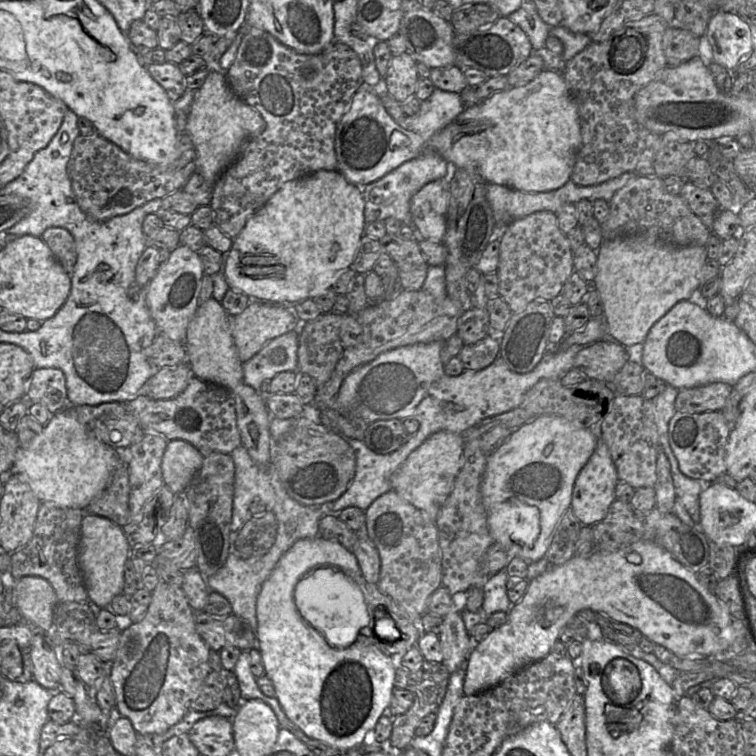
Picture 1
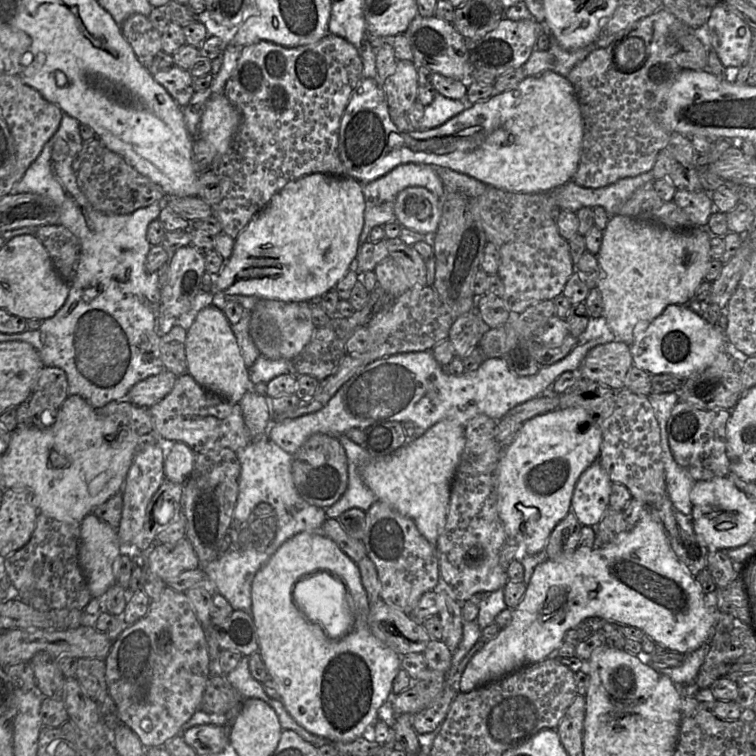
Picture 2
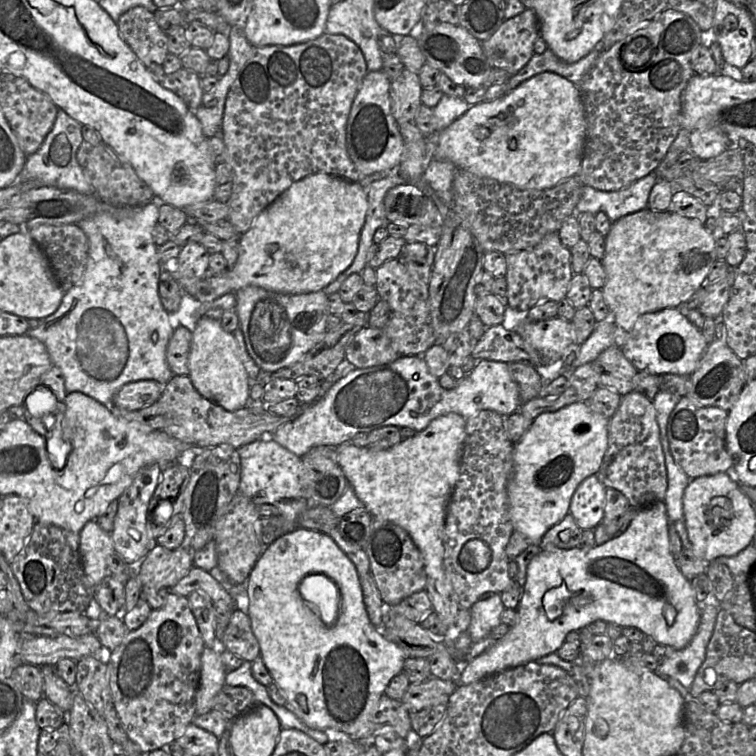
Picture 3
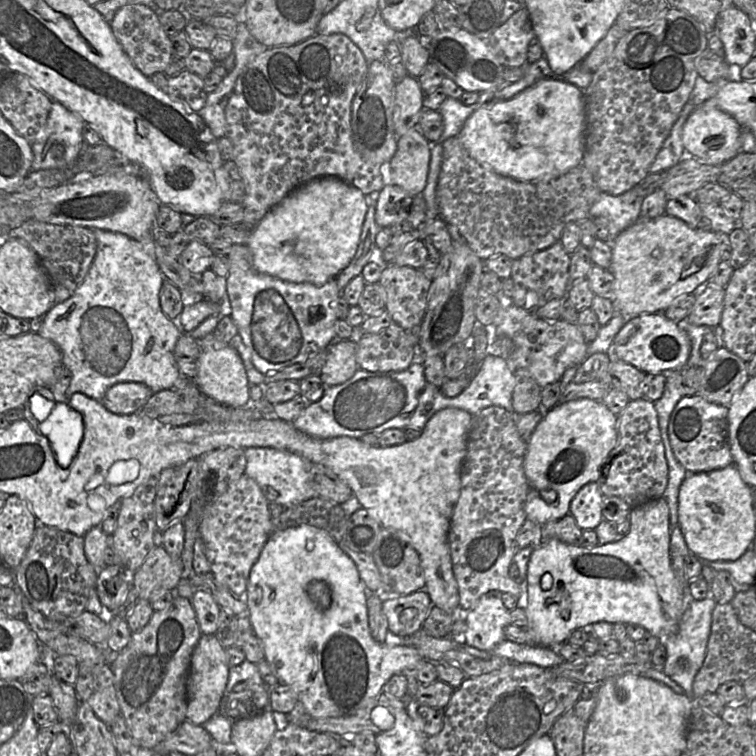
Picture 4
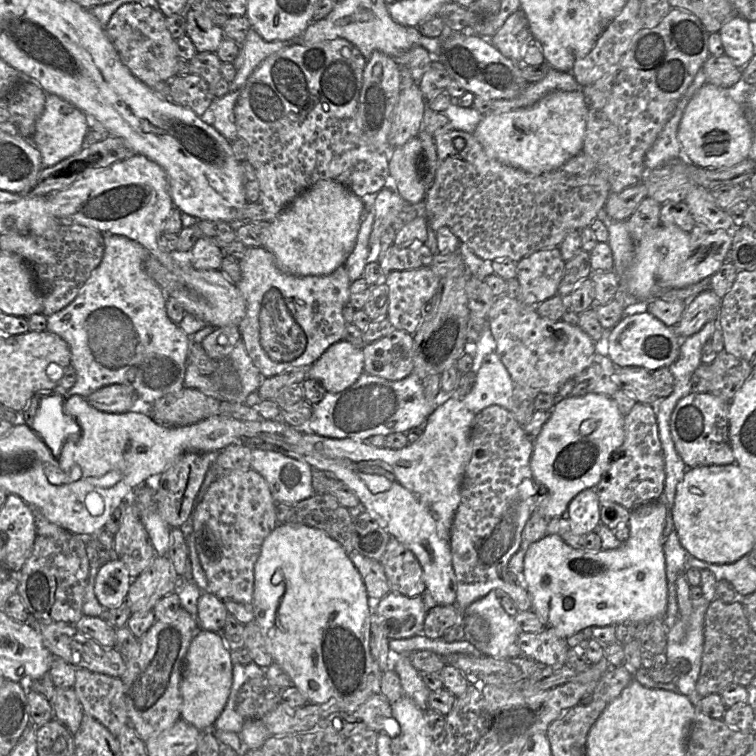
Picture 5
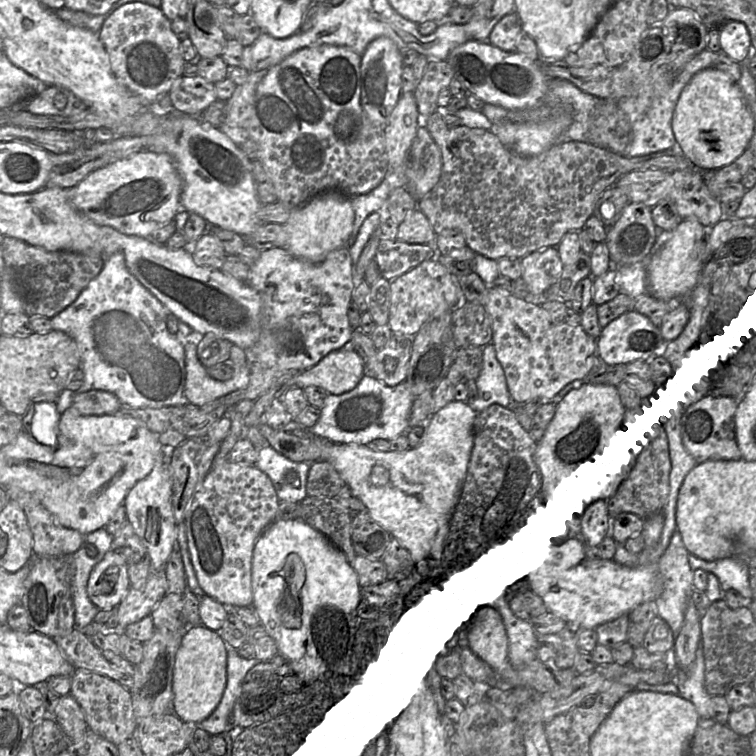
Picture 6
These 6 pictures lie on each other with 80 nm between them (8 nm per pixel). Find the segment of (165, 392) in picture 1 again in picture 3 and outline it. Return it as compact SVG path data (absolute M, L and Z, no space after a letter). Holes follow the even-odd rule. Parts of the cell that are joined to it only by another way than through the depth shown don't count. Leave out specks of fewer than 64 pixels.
M155 380L130 382L121 387L113 397L113 405L127 411L135 411L158 401L164 385Z

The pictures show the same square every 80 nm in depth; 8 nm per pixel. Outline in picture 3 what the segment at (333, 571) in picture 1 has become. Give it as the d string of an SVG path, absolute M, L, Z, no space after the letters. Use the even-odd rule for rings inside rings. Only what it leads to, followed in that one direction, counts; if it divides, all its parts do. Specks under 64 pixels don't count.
M321 574L309 575L301 581L299 592L324 624L336 623L339 616L340 593L332 580Z

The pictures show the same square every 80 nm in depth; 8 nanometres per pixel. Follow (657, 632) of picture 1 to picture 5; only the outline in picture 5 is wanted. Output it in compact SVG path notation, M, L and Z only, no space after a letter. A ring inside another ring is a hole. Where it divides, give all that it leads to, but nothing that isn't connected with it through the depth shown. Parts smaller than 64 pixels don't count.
M659 500L630 510L629 538L613 550L577 550L557 534L529 544L522 574L531 597L531 610L546 629L552 629L567 642L568 637L587 628L662 619L668 598L663 550L666 515L666 507ZM545 577L550 580L548 585Z

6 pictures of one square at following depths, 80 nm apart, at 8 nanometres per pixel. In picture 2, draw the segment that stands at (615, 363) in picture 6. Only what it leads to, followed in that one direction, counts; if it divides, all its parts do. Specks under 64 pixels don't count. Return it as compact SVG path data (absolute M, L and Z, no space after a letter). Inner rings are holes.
M672 304L652 320L647 328L638 334L634 342L630 345L630 352L633 366L647 372L650 375L668 374L680 379L688 379L700 374L708 368L717 356L721 353L728 353L739 363L748 358L741 354L728 340L725 332L718 327L718 320L715 326L710 325L702 317L692 312L687 306Z

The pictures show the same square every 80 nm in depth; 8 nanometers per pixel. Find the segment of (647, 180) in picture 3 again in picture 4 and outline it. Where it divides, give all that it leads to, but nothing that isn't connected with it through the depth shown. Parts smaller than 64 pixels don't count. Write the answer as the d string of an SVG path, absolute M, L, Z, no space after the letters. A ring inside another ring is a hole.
M639 183L620 195L600 193L590 208L589 215L591 218L604 217L607 219L606 243L612 246L617 236L639 219L644 197L644 190L640 188Z

